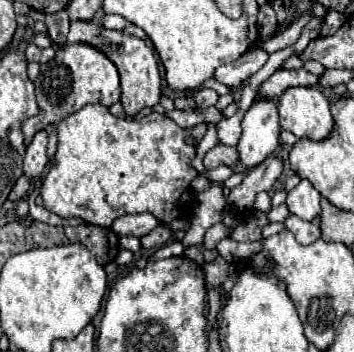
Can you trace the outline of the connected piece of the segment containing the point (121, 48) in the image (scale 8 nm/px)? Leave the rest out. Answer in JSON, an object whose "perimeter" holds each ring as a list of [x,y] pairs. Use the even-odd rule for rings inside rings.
{"perimeter":[[[75,21],[71,23],[71,31],[67,35],[65,45],[79,41],[95,45],[117,65],[121,75],[121,105],[129,117],[135,117],[141,109],[155,107],[161,101],[161,75],[159,75],[157,59],[143,39],[123,35],[123,31],[109,31],[103,25],[95,25],[91,21]]]}

